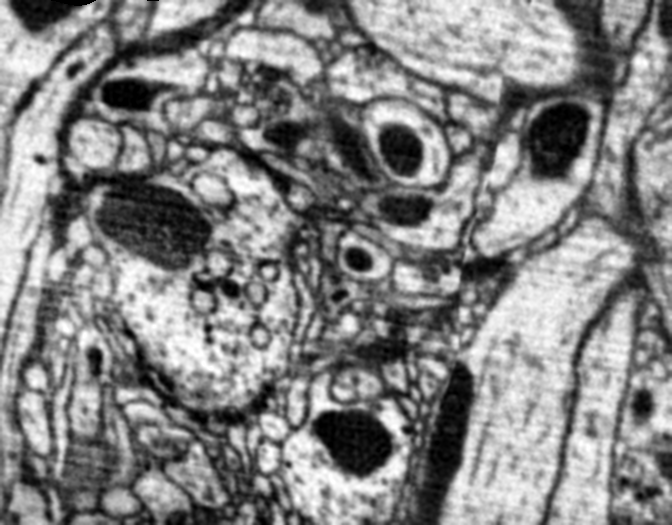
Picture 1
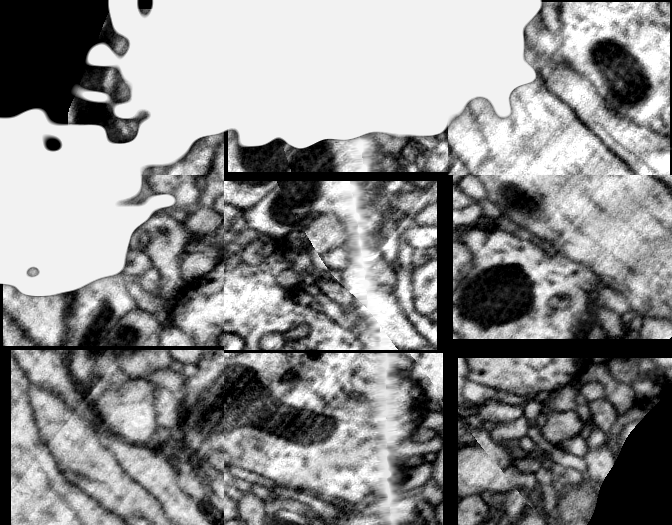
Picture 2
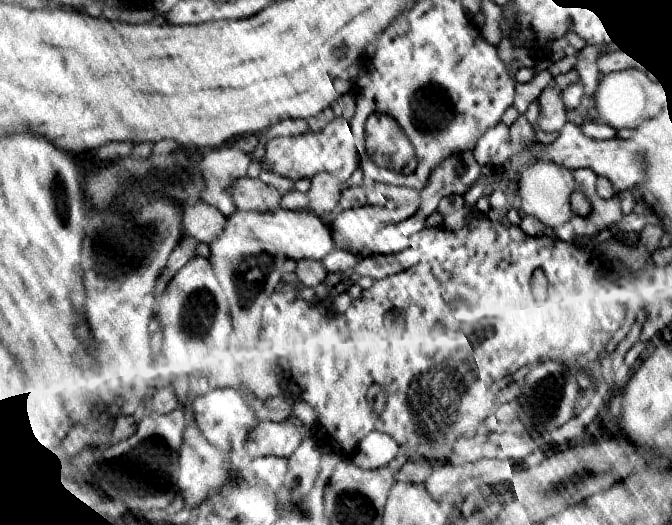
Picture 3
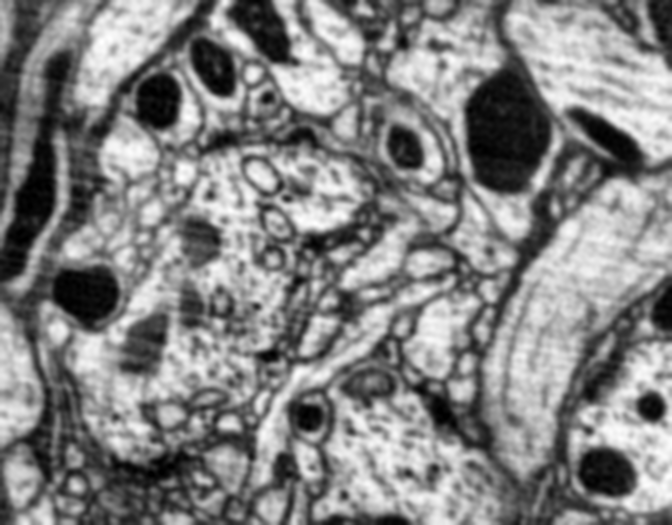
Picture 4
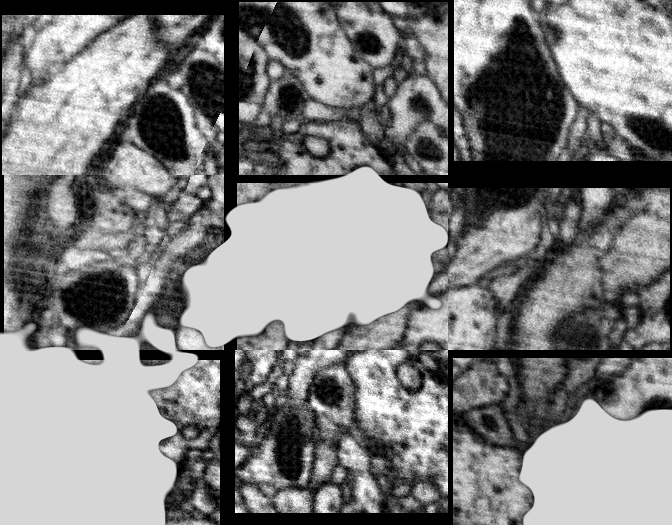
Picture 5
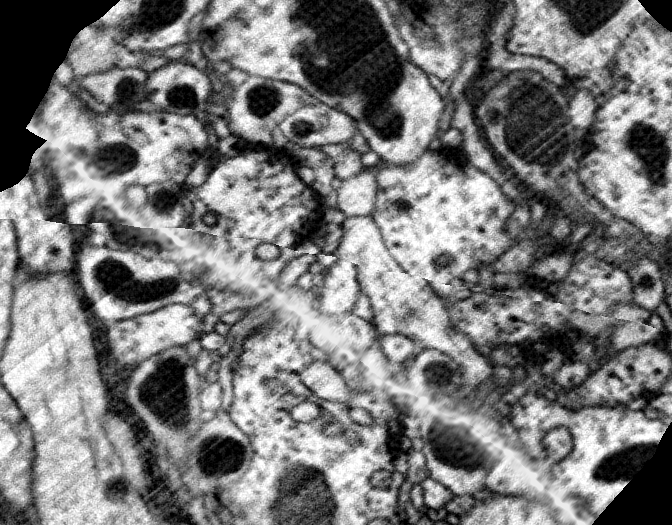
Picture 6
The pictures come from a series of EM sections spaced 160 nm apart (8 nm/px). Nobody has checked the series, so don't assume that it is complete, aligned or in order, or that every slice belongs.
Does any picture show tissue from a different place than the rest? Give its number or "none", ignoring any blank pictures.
none

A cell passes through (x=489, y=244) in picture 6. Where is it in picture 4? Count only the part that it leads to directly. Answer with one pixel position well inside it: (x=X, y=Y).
(x=442, y=331)

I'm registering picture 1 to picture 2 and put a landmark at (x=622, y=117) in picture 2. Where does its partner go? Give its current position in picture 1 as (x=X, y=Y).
(x=597, y=443)

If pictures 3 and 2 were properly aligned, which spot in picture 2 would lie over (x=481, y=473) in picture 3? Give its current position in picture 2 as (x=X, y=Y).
(x=202, y=460)

